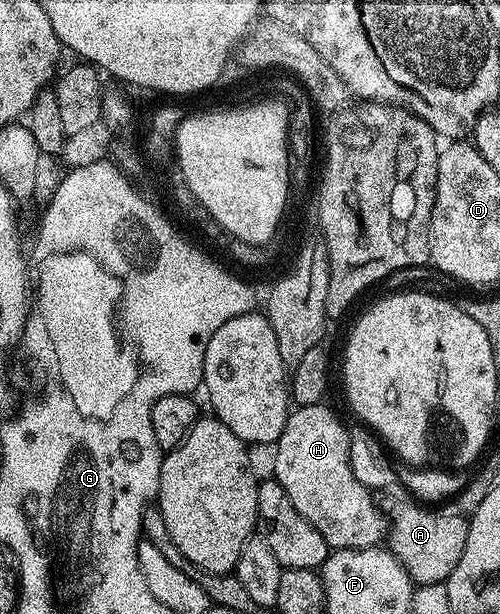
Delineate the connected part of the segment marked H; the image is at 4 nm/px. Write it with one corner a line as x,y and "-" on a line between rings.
328,405
297,406
290,409
289,418
283,424
283,432
277,437
273,454
272,477
287,492
291,504
327,540
333,550
362,550
368,546
381,546
387,534
387,518
377,511
374,495
355,478
348,455
349,430
331,411

